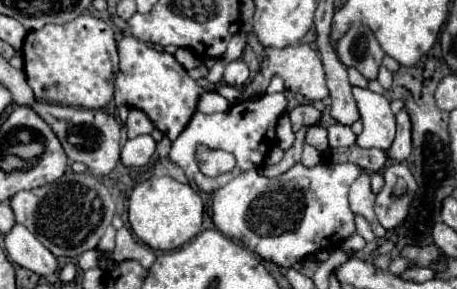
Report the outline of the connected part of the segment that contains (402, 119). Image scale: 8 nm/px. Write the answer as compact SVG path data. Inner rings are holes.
M401 110L395 118L397 118L397 136L395 136L393 144L389 146L389 150L385 150L385 152L391 160L401 162L411 154L411 120L405 110Z

